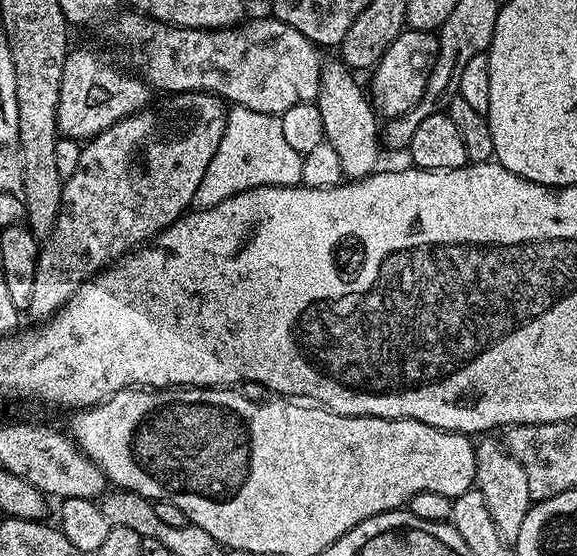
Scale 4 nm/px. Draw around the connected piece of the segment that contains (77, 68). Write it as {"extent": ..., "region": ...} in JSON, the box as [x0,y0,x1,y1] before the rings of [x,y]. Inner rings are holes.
{"extent":[56,48,154,143],"region":[[[69,48],[58,91],[56,127],[60,137],[81,143],[99,135],[114,123],[126,119],[131,113],[148,108],[154,93],[147,81],[139,75],[131,77],[103,61],[92,49]],[[152,97],[152,98],[151,98]]]}

